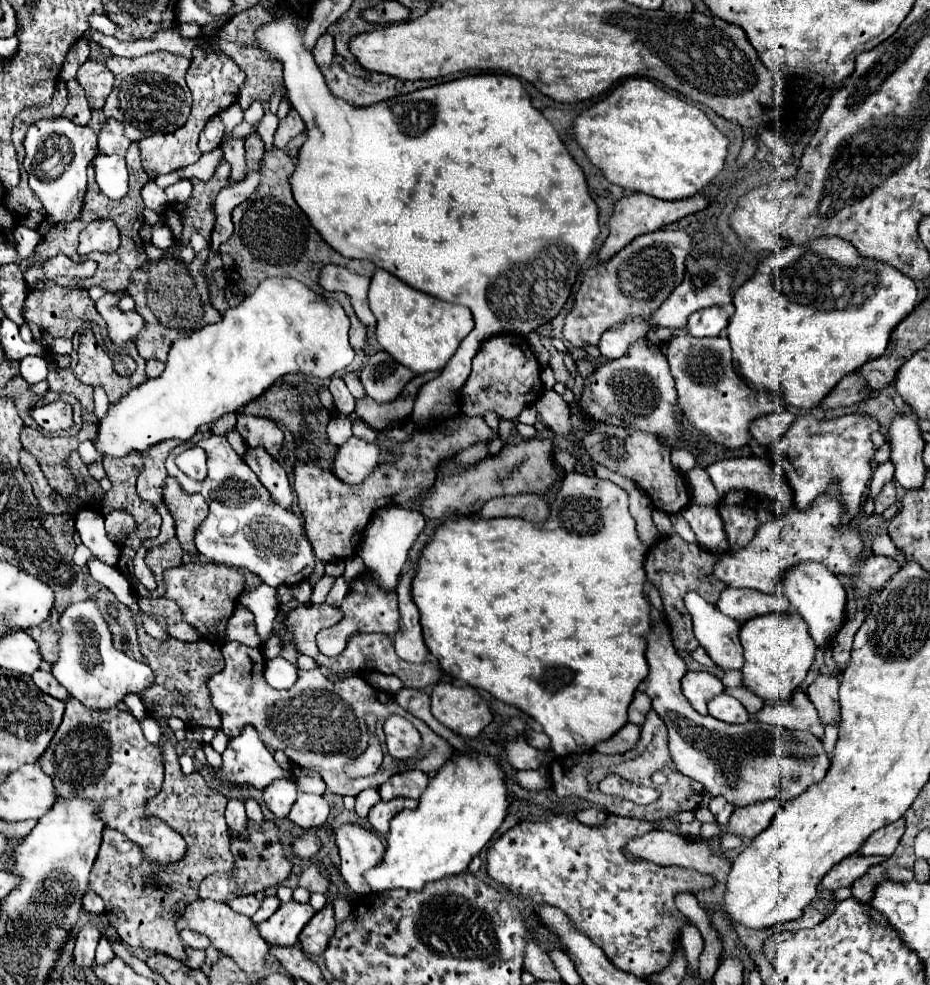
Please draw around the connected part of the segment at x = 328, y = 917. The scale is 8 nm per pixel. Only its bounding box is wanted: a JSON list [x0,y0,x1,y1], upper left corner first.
[299,903,335,955]

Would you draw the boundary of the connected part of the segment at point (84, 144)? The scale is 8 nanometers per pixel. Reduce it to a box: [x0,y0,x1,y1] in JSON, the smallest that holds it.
[23,117,97,223]

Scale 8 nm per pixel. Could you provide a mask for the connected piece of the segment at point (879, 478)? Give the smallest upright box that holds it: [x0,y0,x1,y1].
[869,461,895,498]

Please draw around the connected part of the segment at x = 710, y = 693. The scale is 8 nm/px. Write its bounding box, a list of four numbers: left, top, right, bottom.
[681,671,725,715]

